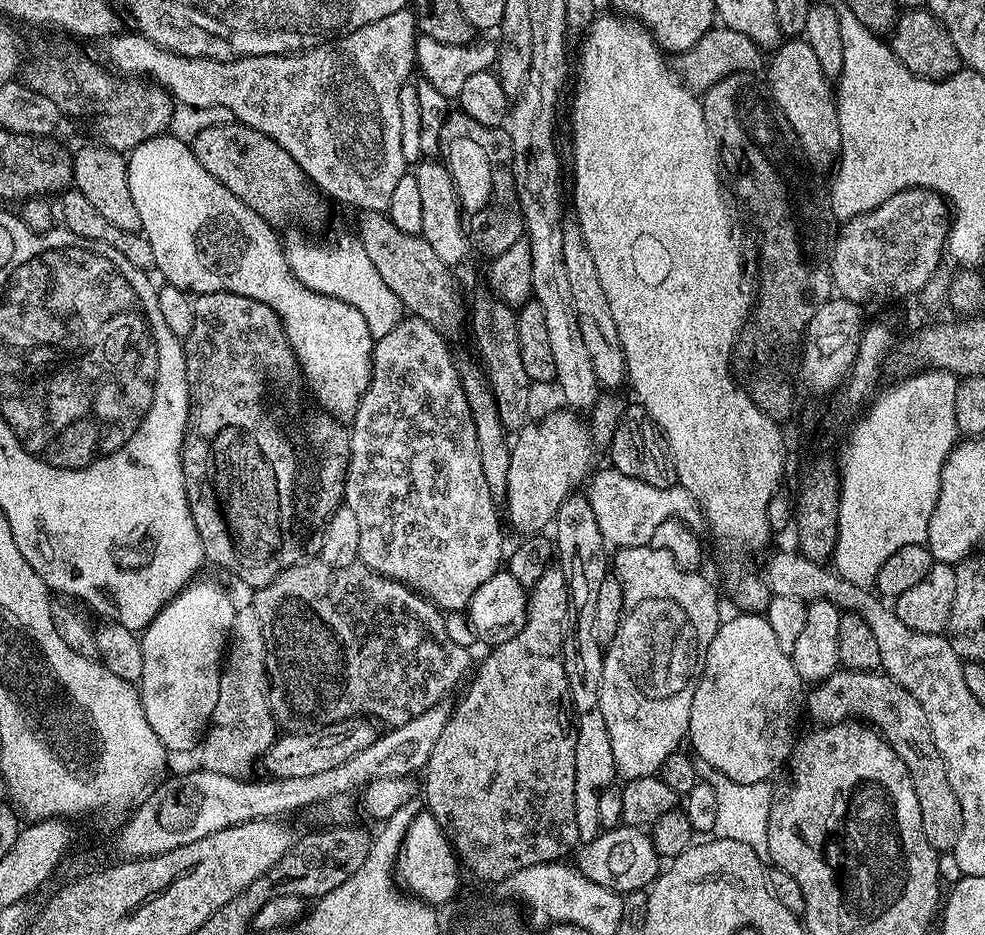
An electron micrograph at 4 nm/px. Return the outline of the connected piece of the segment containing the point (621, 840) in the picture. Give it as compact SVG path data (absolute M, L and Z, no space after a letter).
M621 826L601 831L598 838L579 849L578 867L581 874L621 894L643 892L662 871L662 858L654 850L651 835L644 828Z

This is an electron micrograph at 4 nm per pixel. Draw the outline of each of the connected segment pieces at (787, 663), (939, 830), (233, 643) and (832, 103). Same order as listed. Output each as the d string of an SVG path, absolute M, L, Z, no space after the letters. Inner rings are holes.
M736 614L740 616L732 616L725 619L718 626L718 630L714 634L714 638L710 642L710 650L706 650L706 662L702 670L702 678L698 682L698 686L694 690L694 702L690 706L690 722L688 723L687 739L692 740L691 751L695 753L701 761L709 768L718 770L722 774L726 774L726 778L730 778L734 782L762 782L771 777L771 772L775 768L783 769L786 761L792 755L794 747L794 737L796 732L796 719L799 718L800 712L802 716L802 697L806 692L805 681L801 680L798 670L794 670L794 662L792 661L790 653L782 650L782 646L778 646L774 629L770 627L767 615L764 614Z
M837 670L830 678L813 683L806 692L806 712L813 716L820 726L842 724L849 718L863 718L875 726L884 741L906 762L910 778L914 782L914 794L918 794L918 810L922 810L922 830L926 834L926 842L943 854L955 849L958 834L962 834L962 806L958 806L958 794L954 794L954 786L950 786L950 778L946 770L946 762L942 762L942 754L938 754L938 746L934 746L934 734L930 734L930 722L926 718L926 710L922 710L918 698L906 690L894 678L883 671L850 672Z
M251 607L239 609L232 623L232 631L218 686L218 706L214 706L212 723L208 725L202 743L199 745L203 771L227 776L243 777L244 772L252 768L252 763L259 761L270 745L278 739L276 720L270 703L270 685L266 650L262 638L262 626L258 614Z
M803 38L783 41L773 55L773 60L771 57L766 68L769 95L790 122L803 146L803 152L808 156L808 163L817 169L831 169L838 160L841 130L838 127L835 91L830 78L819 65L818 58L808 41Z

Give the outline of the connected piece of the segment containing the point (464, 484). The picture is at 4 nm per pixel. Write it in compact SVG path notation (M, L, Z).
M409 315L407 318L400 320L398 326L394 326L394 330L390 330L390 334L379 337L372 346L372 381L368 384L366 394L362 398L362 402L358 406L355 416L350 421L350 462L348 463L348 473L346 474L346 482L344 483L344 499L343 503L350 509L354 510L354 514L358 518L358 557L359 563L366 565L371 572L376 572L379 576L387 576L389 580L397 580L399 584L407 584L413 592L423 593L427 599L431 600L437 608L445 613L451 612L463 613L468 607L470 598L474 594L474 590L478 590L478 586L482 586L482 582L486 582L486 578L493 576L495 572L501 571L502 565L506 560L506 548L504 552L504 532L500 529L500 520L502 524L502 516L496 513L498 508L497 501L493 500L490 494L490 486L486 482L485 476L482 474L482 462L478 462L478 438L474 438L474 418L470 418L470 406L466 406L466 394L462 394L462 382L460 375L456 369L456 360L452 352L448 349L449 341L440 333L434 330L434 326L430 326L426 321L421 320L419 316Z

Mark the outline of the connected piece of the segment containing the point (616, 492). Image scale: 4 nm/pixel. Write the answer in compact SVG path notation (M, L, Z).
M605 466L600 473L598 472L587 481L586 495L590 502L590 510L594 510L598 530L602 530L605 541L609 545L616 544L617 549L651 545L654 530L658 530L658 526L662 526L662 522L667 520L675 518L693 522L692 520L701 519L702 513L696 497L691 496L685 488L646 486L646 482L638 482L638 478L630 478L611 466Z

